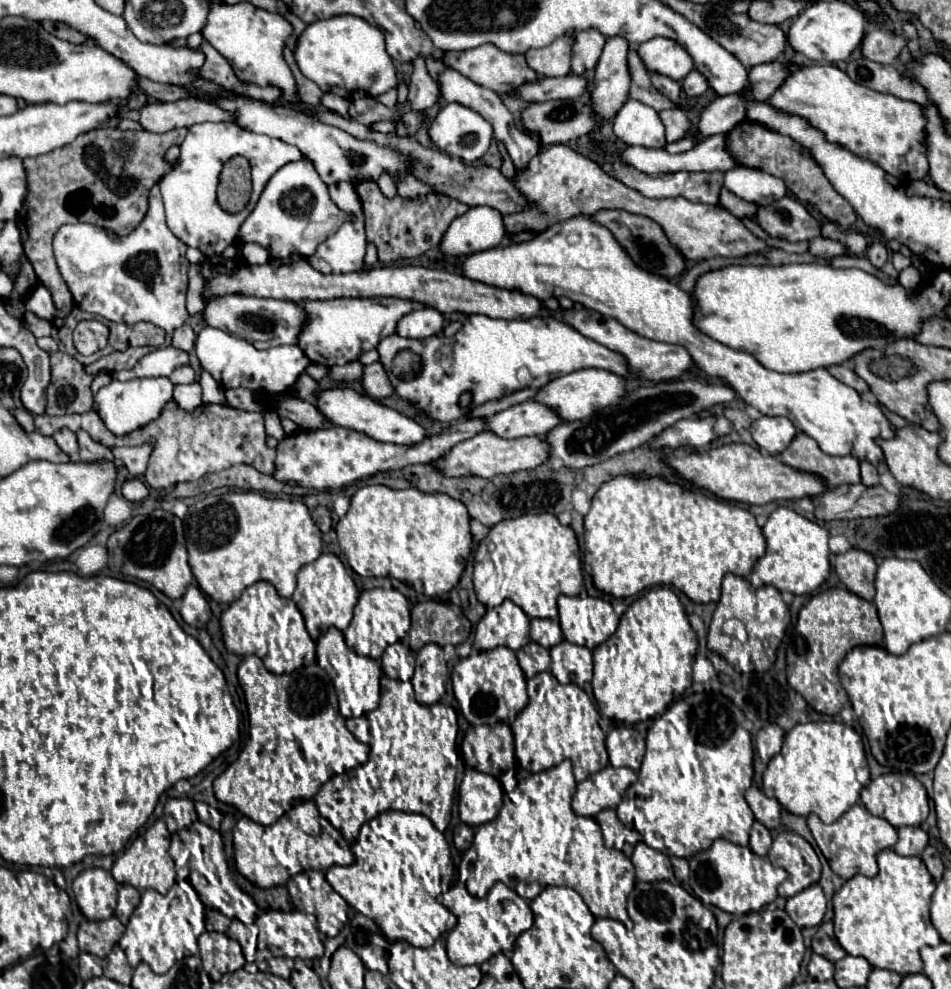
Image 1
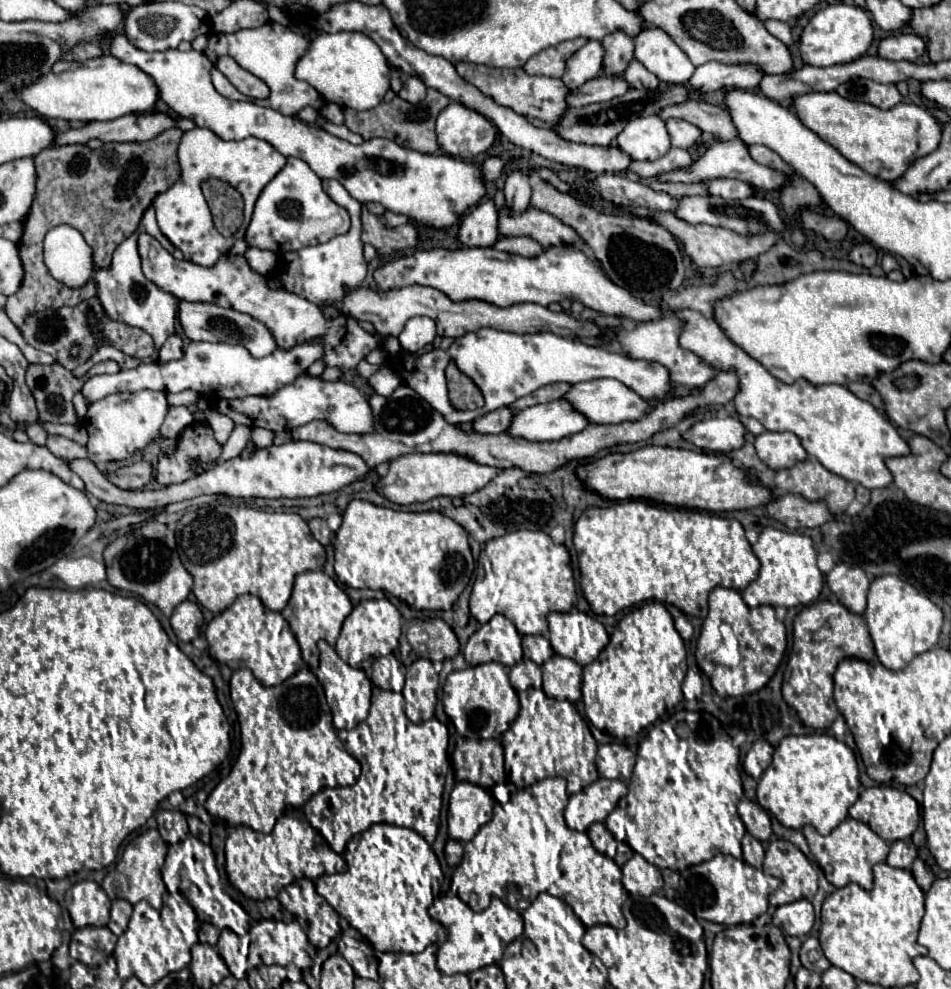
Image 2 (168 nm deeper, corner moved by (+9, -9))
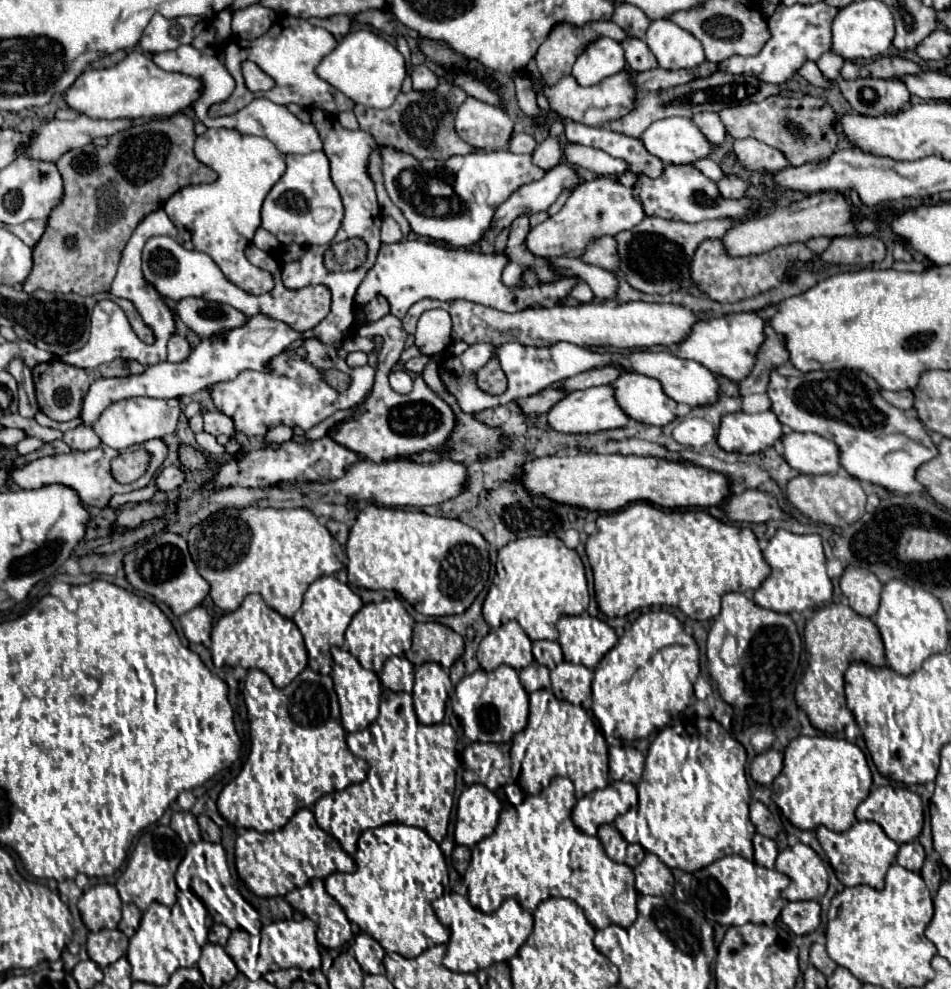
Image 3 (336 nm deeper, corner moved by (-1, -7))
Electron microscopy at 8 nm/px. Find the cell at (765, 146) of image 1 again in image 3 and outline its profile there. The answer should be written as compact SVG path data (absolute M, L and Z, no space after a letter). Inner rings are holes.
M743 138L743 140L735 140L735 158L737 162L747 168L747 170L767 170L767 172L777 172L783 170L785 164L789 164L785 160L785 156L777 150L771 148L755 138Z

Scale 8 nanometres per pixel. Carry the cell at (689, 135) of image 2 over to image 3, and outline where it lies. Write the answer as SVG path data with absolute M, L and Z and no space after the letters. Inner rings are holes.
M703 112L703 114L695 114L693 122L701 128L701 132L707 136L709 142L713 144L721 144L725 140L725 126L719 118L717 112Z

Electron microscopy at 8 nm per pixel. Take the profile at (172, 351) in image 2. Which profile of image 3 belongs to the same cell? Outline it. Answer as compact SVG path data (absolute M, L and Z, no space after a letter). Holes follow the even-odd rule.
M173 334L171 338L169 338L169 344L167 344L167 360L169 362L183 362L187 356L189 356L189 352L191 352L191 348L189 348L189 342L183 338L183 336L179 336L179 334Z

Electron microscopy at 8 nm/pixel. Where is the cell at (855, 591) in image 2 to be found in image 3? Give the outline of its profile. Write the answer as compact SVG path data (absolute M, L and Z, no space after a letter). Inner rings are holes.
M849 566L841 576L841 592L849 600L849 606L861 614L871 618L879 608L879 594L883 584L871 570Z

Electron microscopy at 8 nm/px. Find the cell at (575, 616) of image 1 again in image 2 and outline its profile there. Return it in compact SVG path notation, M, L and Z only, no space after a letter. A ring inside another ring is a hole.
M577 608L571 612L551 612L547 622L555 654L571 658L581 666L591 664L609 642L605 626Z

